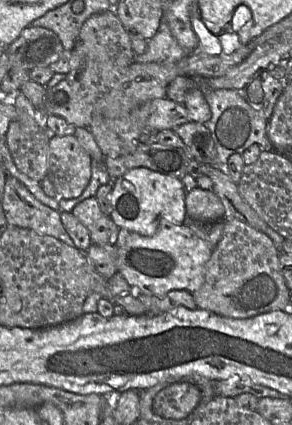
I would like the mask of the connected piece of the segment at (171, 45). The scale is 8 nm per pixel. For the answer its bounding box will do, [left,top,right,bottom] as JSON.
[134,17,188,63]

